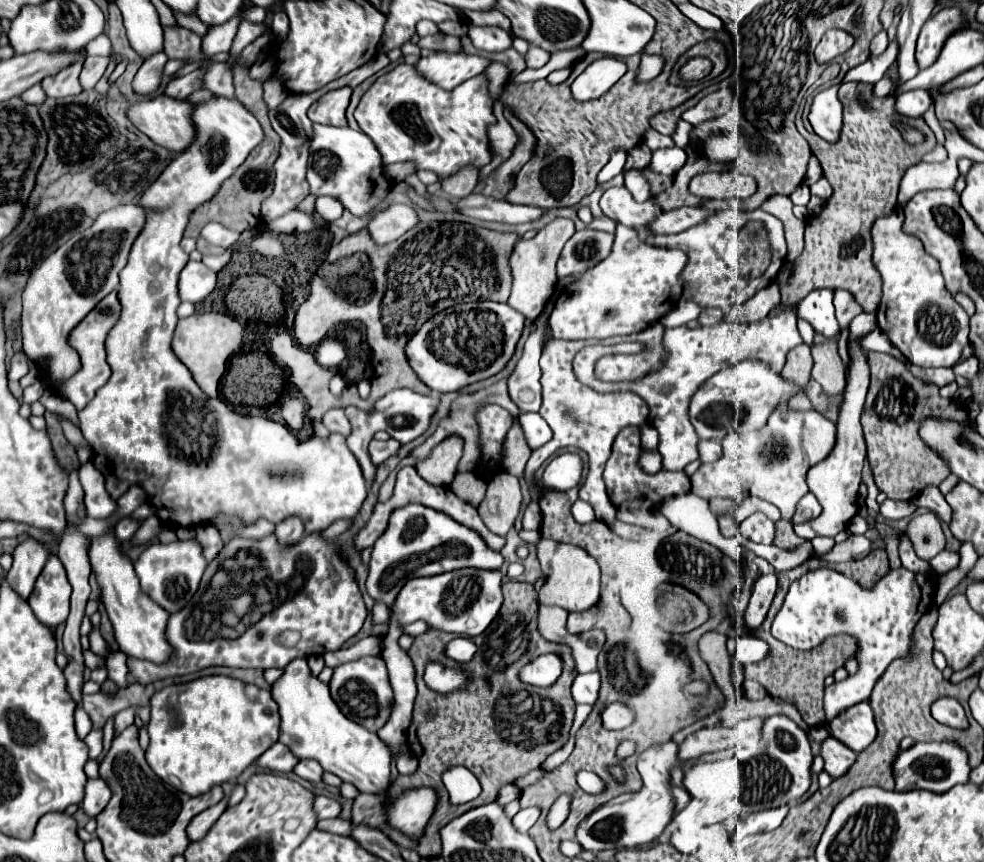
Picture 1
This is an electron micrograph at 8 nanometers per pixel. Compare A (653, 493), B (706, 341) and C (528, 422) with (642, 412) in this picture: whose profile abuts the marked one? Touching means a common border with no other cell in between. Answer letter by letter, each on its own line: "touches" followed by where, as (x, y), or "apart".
A: touches (606, 462)
B: touches (607, 392)
C: touches (550, 429)

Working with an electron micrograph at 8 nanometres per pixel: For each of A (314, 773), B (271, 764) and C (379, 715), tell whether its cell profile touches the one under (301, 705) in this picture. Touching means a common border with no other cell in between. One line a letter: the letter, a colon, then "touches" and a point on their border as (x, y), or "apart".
A: touches (315, 760)
B: touches (289, 749)
C: touches (344, 714)

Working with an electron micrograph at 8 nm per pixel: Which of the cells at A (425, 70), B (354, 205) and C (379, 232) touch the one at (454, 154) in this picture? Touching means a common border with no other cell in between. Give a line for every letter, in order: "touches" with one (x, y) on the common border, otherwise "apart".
A: touches (439, 85)
B: touches (374, 145)
C: apart

